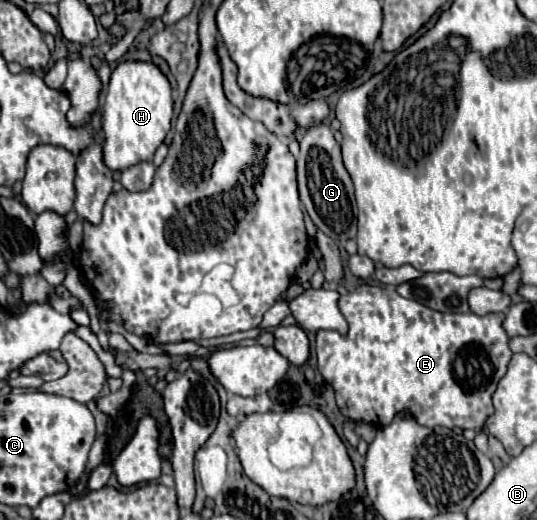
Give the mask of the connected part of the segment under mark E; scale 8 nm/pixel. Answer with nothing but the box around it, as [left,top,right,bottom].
[316,285,512,431]

